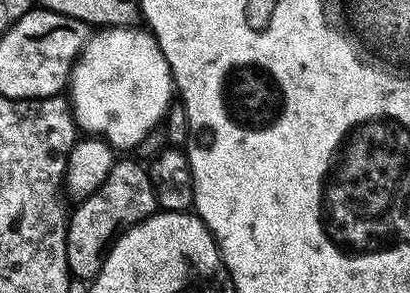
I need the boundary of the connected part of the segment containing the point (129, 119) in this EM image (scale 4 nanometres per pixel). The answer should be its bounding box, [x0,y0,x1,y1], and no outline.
[69,25,173,152]

